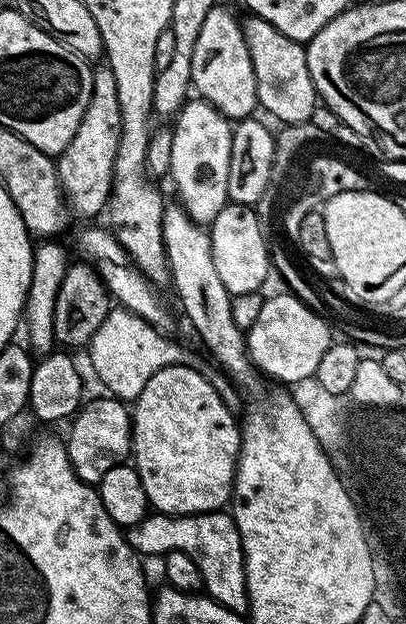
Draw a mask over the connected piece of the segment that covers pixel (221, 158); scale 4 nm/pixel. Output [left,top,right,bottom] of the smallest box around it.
[169,99,232,227]

